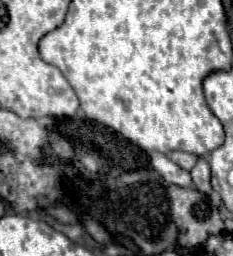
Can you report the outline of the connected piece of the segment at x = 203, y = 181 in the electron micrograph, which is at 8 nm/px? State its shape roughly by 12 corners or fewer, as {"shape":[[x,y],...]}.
{"shape":[[204,157],[192,167],[196,189],[210,195],[210,167]]}

